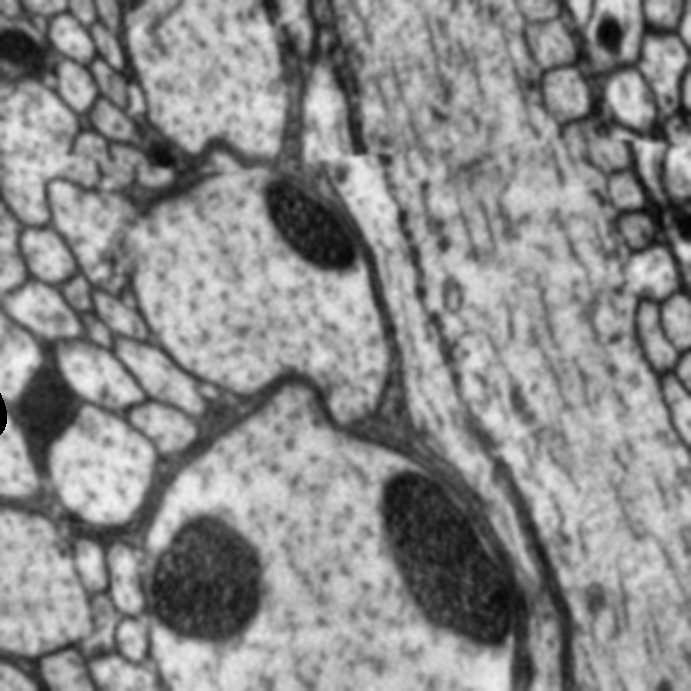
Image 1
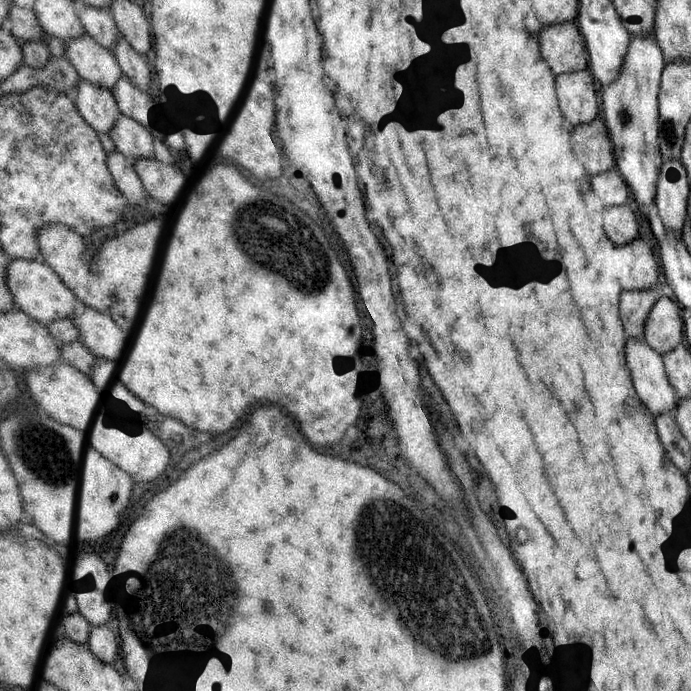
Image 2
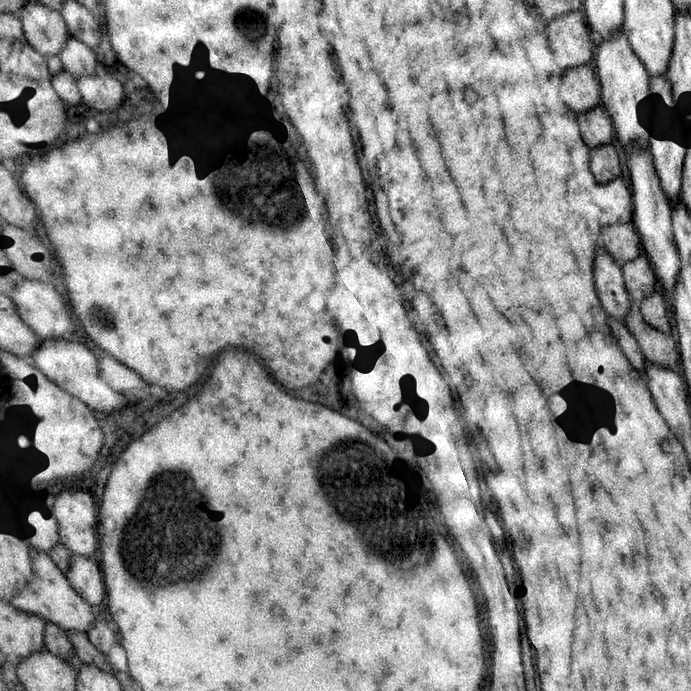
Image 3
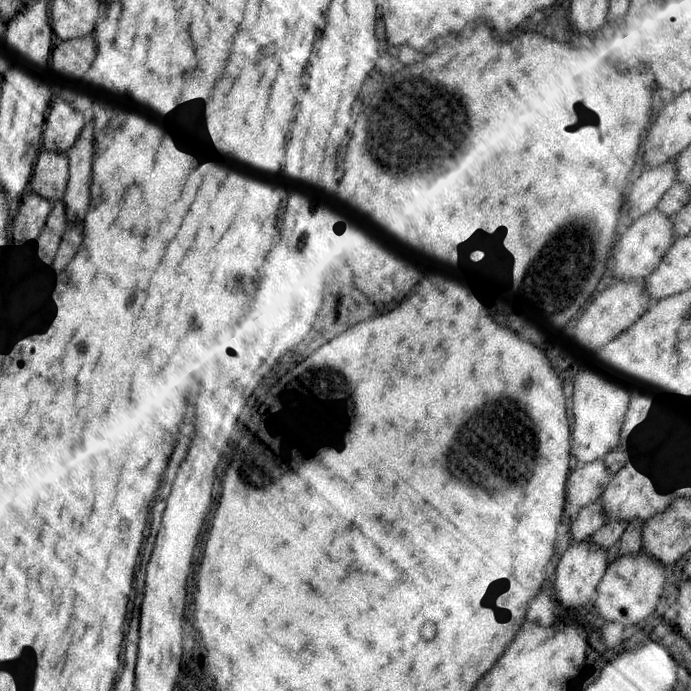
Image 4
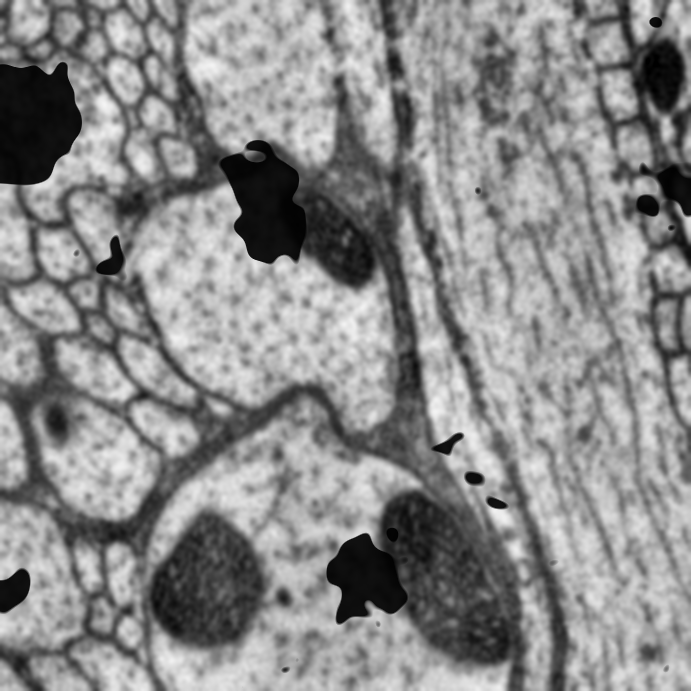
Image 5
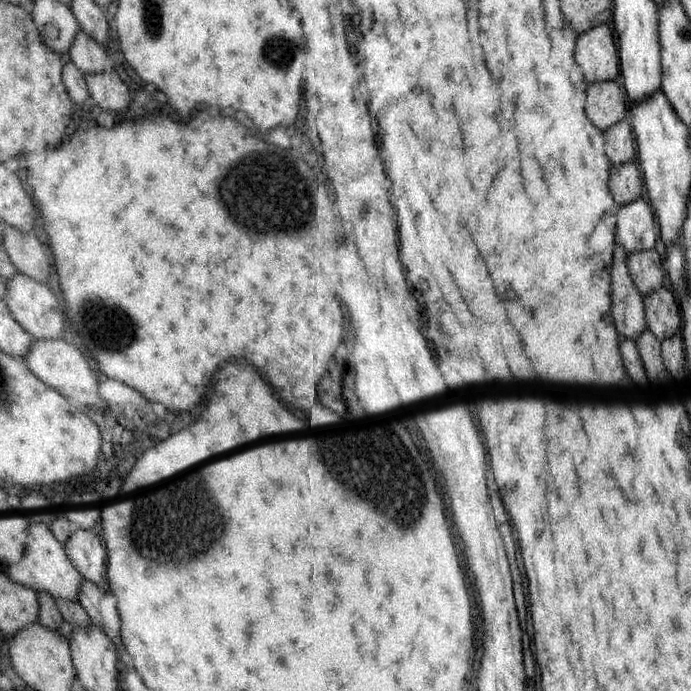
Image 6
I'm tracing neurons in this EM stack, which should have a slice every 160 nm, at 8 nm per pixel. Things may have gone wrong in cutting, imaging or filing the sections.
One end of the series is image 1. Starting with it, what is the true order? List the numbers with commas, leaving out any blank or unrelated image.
1, 5, 2, 3, 6, 4

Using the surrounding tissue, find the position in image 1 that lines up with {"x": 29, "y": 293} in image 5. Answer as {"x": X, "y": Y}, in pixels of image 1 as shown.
{"x": 2, "y": 284}

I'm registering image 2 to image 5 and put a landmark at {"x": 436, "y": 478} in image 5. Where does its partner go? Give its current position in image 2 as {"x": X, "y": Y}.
{"x": 420, "y": 493}

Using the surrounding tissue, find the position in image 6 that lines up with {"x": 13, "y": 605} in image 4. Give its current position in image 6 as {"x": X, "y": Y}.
{"x": 648, "y": 639}

